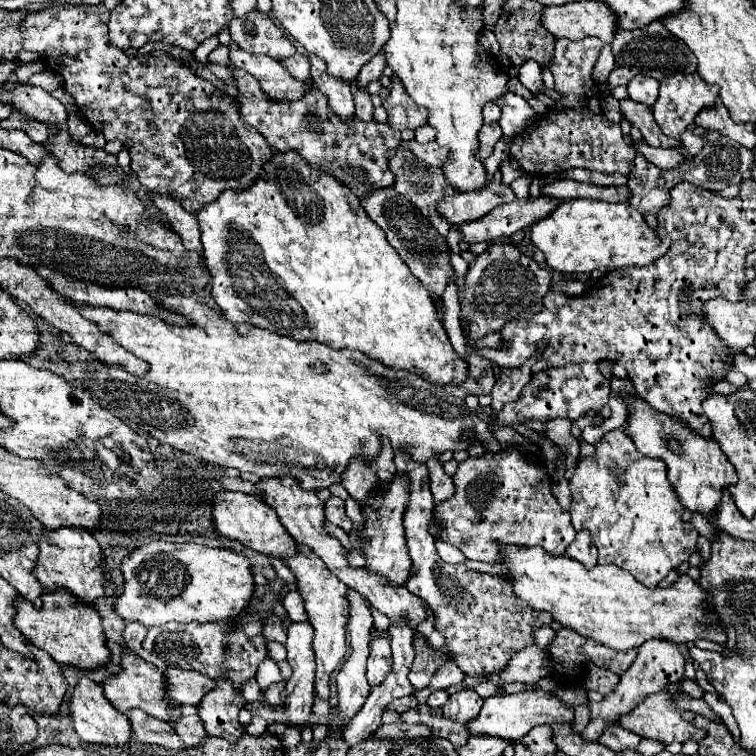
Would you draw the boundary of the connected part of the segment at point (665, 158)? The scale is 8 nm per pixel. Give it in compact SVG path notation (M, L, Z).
M632 140L632 144L638 154L646 154L646 158L650 158L650 162L662 170L670 170L682 162L682 156L676 150L650 148L650 146L646 146L646 142L636 142L636 140Z

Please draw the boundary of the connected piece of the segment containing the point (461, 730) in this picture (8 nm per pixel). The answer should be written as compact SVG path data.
M430 706L412 708L412 710L404 712L404 714L400 714L400 720L402 720L402 722L408 722L408 724L420 722L420 724L430 726L434 736L450 740L456 750L458 750L458 746L464 746L464 744L468 742L468 738L470 738L470 732L466 730L464 724L444 718L444 716L442 716L442 710L432 710Z

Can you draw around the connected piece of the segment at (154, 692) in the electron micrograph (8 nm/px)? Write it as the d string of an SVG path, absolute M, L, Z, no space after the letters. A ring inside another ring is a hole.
M126 652L122 656L122 672L116 678L108 678L104 682L104 694L112 702L112 706L120 712L128 712L134 708L140 708L152 716L158 716L166 722L176 722L180 718L180 712L176 710L178 706L166 698L166 678L164 674L150 662L142 660L134 652Z

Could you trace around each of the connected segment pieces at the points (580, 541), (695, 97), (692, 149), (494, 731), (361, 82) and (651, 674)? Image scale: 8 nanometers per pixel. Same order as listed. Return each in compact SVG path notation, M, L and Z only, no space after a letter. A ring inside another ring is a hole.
M586 530L578 532L574 542L566 548L564 552L568 558L574 558L578 562L582 562L586 568L594 568L596 566L596 546L592 544L592 538Z
M694 72L694 74L672 74L670 78L664 78L660 82L660 96L652 108L656 124L662 128L662 132L666 136L672 138L680 138L682 130L686 130L696 114L700 114L702 110L716 106L718 102L718 86L710 86L706 82L702 82L702 78Z
M686 130L684 134L682 134L682 144L684 144L684 148L694 156L694 154L698 154L700 150L702 150L702 146L704 146L704 138L702 136L696 136L692 130Z
M524 690L518 694L510 694L510 696L490 696L484 700L484 706L478 714L478 718L474 718L468 724L468 730L472 734L488 734L488 736L498 736L498 738L506 738L506 740L518 740L522 736L526 736L534 726L540 724L564 724L564 722L574 722L574 708L566 702L562 702L554 692L546 692L546 690Z
M376 54L376 56L374 56L374 58L360 70L360 74L358 74L358 86L360 86L360 88L366 88L368 82L378 80L378 78L382 76L384 66L386 66L386 58L384 58L384 54Z
M650 640L650 642L642 644L638 648L638 658L630 666L630 670L620 676L620 682L614 688L614 692L610 692L602 702L590 702L592 718L590 718L590 724L586 726L586 730L582 732L582 738L586 738L586 742L598 742L598 738L602 736L602 730L606 730L606 726L618 724L618 718L628 714L630 710L634 710L634 706L638 706L648 694L664 692L668 684L678 682L684 676L684 664L686 664L686 660L680 654L678 646L674 646L670 642Z

